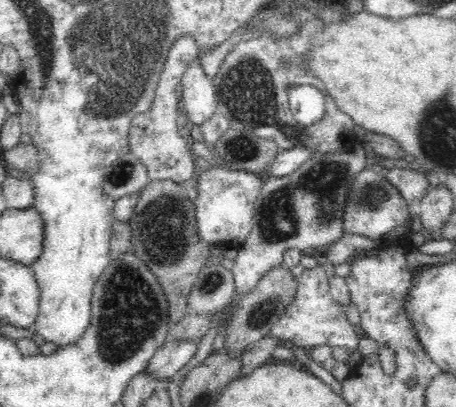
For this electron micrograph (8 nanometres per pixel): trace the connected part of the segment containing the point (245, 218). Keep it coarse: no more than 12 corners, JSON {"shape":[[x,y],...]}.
{"shape":[[210,165],[198,178],[199,236],[239,250],[264,179]]}

